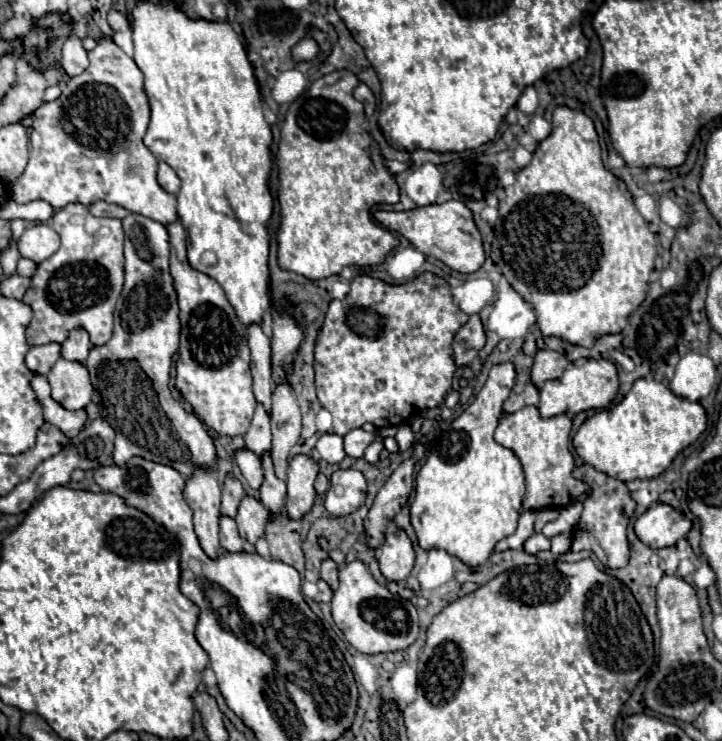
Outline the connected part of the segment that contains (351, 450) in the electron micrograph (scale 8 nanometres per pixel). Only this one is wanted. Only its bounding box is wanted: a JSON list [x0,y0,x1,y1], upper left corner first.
[344,428,374,458]

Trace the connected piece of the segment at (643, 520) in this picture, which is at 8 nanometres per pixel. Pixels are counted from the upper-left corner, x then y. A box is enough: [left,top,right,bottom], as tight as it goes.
[634,502,692,548]

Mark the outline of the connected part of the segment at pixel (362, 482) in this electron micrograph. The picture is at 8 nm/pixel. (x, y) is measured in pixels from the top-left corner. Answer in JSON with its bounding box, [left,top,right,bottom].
[326,468,366,516]

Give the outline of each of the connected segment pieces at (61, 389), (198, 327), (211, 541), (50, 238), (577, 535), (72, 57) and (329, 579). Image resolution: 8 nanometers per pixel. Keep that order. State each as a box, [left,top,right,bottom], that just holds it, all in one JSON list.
[[48,358,92,410],[166,220,256,436],[184,468,220,556],[18,224,60,264],[572,462,636,568],[60,34,88,76],[320,560,338,590]]

